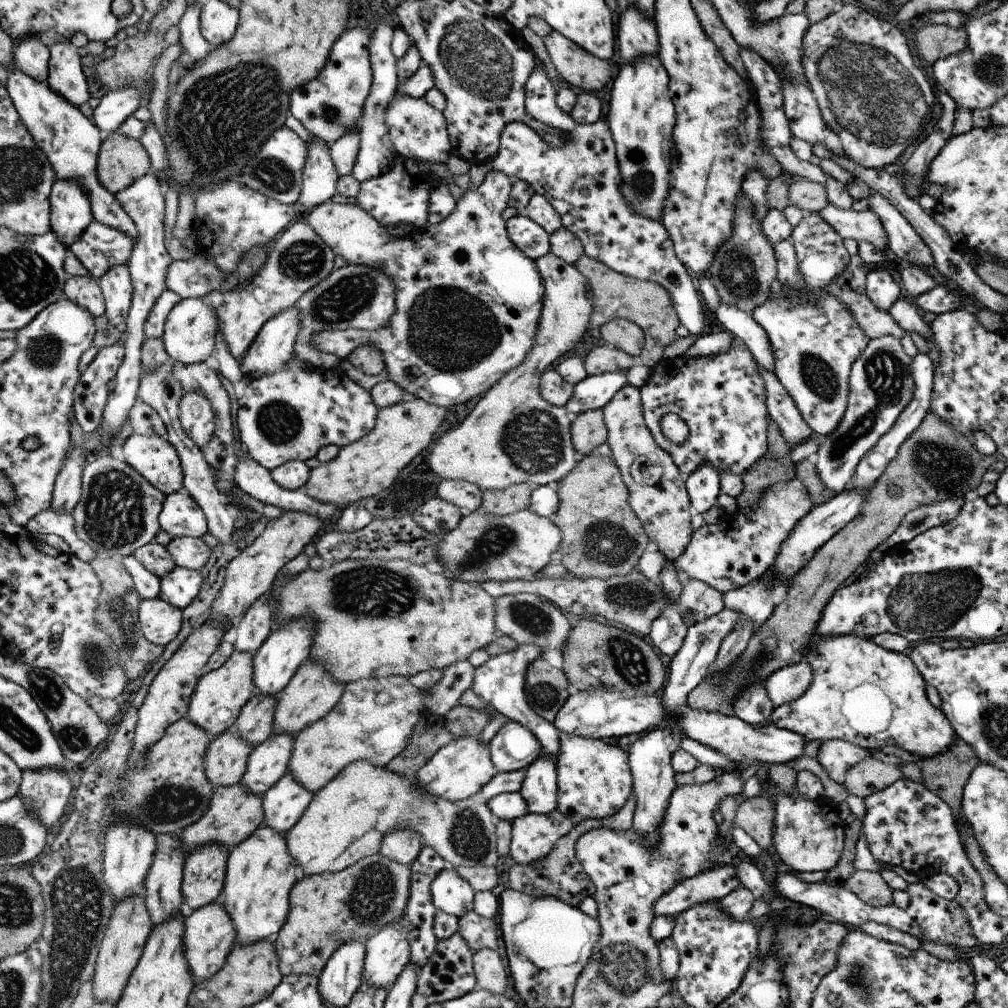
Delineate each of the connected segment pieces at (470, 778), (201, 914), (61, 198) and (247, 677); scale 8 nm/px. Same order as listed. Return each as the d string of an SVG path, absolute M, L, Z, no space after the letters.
M464 736L458 740L452 740L448 745L440 748L430 761L416 772L415 781L430 798L444 798L448 802L456 802L464 798L472 797L482 790L490 778L497 774L490 758L489 746L478 742L476 737Z
M220 900L194 912L188 911L185 916L185 958L189 960L190 971L197 983L221 972L236 939L237 930L233 926L233 918Z
M57 180L53 189L53 229L70 247L94 222L91 195L80 180Z
M234 652L232 657L217 670L205 673L194 688L194 694L188 704L186 718L196 726L206 731L211 739L220 737L222 733L233 729L237 719L241 717L241 710L253 699L256 694L254 682L253 654L248 652Z

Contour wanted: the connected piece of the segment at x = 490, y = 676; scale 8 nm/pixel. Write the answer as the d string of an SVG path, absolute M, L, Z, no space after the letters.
M518 644L514 651L491 657L482 666L474 668L474 678L472 678L473 682L470 689L481 698L484 704L494 707L498 713L505 715L509 721L515 721L521 723L524 727L528 727L537 736L538 742L541 743L543 754L548 754L556 760L557 755L561 753L561 734L553 723L538 716L528 706L526 692L524 692L526 670L528 670L530 662L534 662L541 655L541 647L536 646L536 644Z

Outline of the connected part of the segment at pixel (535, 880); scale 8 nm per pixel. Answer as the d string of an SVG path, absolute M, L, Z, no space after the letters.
M633 796L626 802L625 806L622 806L621 810L618 810L617 814L614 814L614 817L602 818L602 820L588 818L586 821L578 822L568 834L562 836L562 838L554 844L554 848L552 848L542 860L536 860L536 862L532 862L532 864L514 864L514 866L510 868L510 872L508 872L510 888L517 892L533 895L535 898L540 898L540 896L552 896L561 899L564 903L569 903L571 906L579 907L584 898L589 898L594 895L595 886L588 877L588 874L584 872L584 868L582 868L582 864L578 862L578 858L576 858L576 840L578 840L584 832L590 832L590 830L596 830L596 828L609 827L614 828L614 830L629 830L633 828L635 810L636 796Z

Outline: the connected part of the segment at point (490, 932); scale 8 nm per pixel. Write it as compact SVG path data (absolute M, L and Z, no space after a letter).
M466 912L458 920L458 934L473 953L488 948L498 950L498 924L476 912Z

